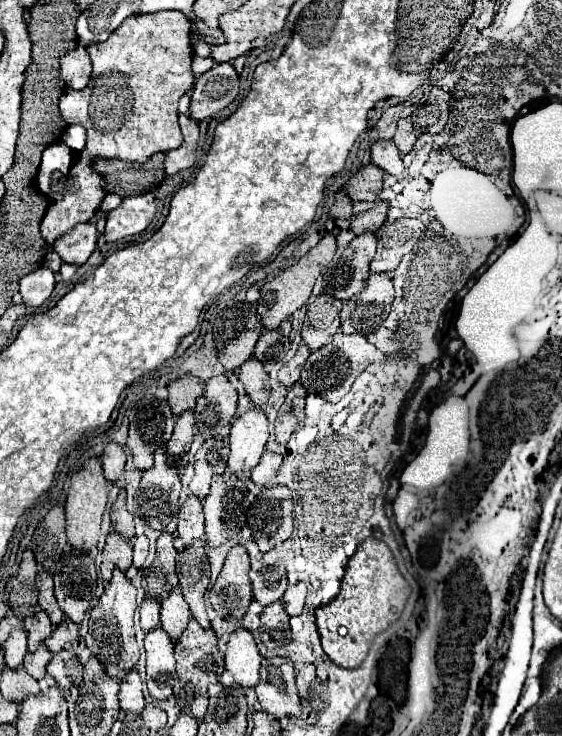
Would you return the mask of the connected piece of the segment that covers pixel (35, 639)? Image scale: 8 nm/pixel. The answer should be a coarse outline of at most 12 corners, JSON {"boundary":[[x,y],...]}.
{"boundary":[[36,607],[28,621],[28,651],[52,633],[46,611]]}

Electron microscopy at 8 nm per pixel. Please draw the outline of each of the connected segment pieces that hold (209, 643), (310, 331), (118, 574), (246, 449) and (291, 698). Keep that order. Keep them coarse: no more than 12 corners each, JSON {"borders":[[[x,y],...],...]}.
{"borders":[[[190,617],[174,641],[174,695],[202,719],[224,657],[214,629]],[[328,293],[306,305],[302,341],[314,351],[340,329],[344,301]],[[114,567],[88,649],[122,679],[138,663],[136,587]],[[260,407],[230,429],[228,471],[252,471],[262,457],[268,417]],[[262,657],[256,695],[276,719],[300,715],[294,667]]]}

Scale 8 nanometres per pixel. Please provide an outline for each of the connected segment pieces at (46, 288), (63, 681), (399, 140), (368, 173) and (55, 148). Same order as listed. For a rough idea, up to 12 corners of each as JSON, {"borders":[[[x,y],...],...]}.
{"borders":[[[46,267],[20,281],[20,293],[28,307],[40,307],[56,285]],[[70,647],[52,655],[46,671],[62,691],[82,681],[82,663]],[[410,119],[398,121],[394,143],[408,153],[416,141]],[[370,163],[346,183],[352,201],[376,201],[384,171]],[[66,143],[44,151],[34,185],[48,199],[62,195],[50,189],[54,171],[66,177],[72,167],[72,149]]]}

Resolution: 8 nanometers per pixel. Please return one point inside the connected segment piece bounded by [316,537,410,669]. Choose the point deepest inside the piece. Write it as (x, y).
(373, 595)

